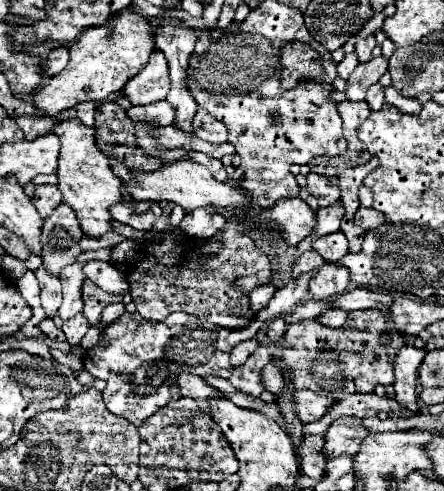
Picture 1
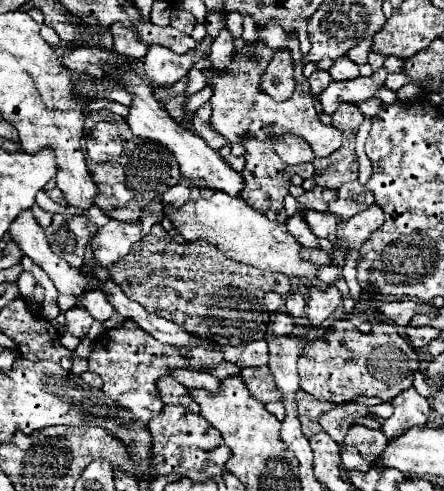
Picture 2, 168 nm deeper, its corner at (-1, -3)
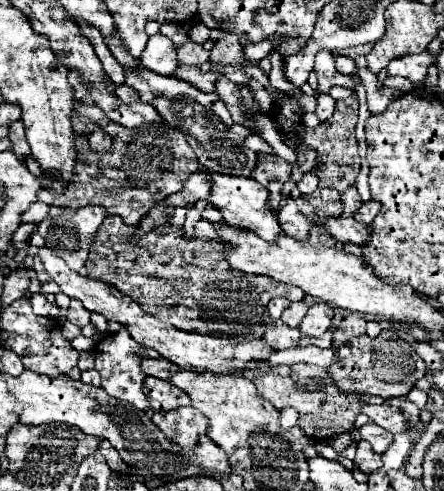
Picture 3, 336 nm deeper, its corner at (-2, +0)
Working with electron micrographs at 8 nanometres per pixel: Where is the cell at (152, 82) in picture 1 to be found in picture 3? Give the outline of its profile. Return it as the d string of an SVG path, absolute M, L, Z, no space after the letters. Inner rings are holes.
M156 33L148 39L146 49L142 51L140 63L148 69L152 69L154 73L160 75L172 75L174 69L178 67L178 59L176 59L176 47L174 43L164 37L162 33Z

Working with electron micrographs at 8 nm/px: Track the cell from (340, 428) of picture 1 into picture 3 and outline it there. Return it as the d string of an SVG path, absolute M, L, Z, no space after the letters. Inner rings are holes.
M366 423L366 425L360 427L360 439L368 441L372 445L374 453L382 455L388 449L388 445L394 439L394 435L390 431L386 431L386 429L374 425L374 423Z

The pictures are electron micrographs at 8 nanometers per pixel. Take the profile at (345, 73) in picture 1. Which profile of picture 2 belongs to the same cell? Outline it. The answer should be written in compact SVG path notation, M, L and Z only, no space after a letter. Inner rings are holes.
M343 56L341 60L333 62L333 66L329 68L329 74L331 74L331 80L341 82L341 80L353 80L353 78L357 78L359 70L357 70L357 64L353 64L347 56Z

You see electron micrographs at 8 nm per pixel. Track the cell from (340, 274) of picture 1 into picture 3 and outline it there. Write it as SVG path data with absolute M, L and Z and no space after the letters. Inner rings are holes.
M322 301L312 303L308 307L306 317L300 323L300 333L302 335L310 335L310 337L320 337L330 327L332 317L334 317L334 307L326 305Z

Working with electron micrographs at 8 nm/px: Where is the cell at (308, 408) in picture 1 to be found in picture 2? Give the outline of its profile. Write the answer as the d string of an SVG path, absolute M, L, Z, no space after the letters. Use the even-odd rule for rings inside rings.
M347 402L341 404L337 408L333 408L333 412L327 412L325 416L321 416L321 426L323 430L341 446L351 422L359 416L377 416L369 406L361 406L357 402Z

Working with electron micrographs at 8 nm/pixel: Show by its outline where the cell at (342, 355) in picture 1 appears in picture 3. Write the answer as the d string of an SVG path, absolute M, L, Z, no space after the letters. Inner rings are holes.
M382 331L376 339L362 335L346 345L340 345L336 349L340 355L338 363L328 367L334 385L338 385L338 389L342 389L344 393L370 393L384 399L406 395L414 387L414 383L426 375L428 369L410 341L390 335L390 331Z

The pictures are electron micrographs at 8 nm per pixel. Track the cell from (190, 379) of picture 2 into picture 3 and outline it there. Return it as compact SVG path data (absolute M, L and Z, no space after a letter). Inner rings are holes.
M144 359L142 361L142 371L146 375L154 375L154 377L160 377L160 379L166 379L172 375L172 371L180 371L176 365L170 365L168 361L162 361L162 359Z

